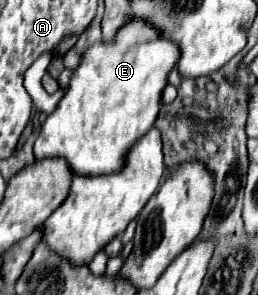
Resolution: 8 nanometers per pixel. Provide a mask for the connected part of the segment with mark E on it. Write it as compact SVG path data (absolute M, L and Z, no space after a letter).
M128 22L116 36L114 44L94 44L80 60L58 108L44 120L34 142L34 158L64 158L76 176L106 176L120 172L126 166L128 150L154 126L160 110L162 90L168 72L178 62L178 46L154 30L148 22Z

